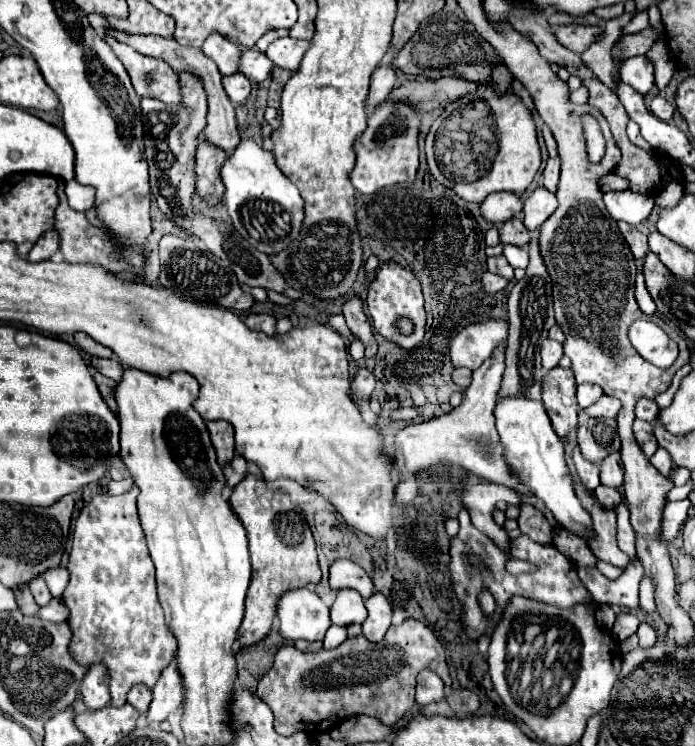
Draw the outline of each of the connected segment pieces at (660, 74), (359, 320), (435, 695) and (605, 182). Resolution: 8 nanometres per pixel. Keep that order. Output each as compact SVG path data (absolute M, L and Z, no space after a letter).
M657 42L649 52L647 58L651 58L651 62L655 64L655 84L659 90L665 90L673 72L675 72L675 62L673 56L667 48L665 42Z
M353 298L353 300L349 300L349 302L343 306L343 316L345 316L347 326L349 326L349 330L353 332L353 336L355 336L359 342L363 342L363 346L365 346L365 356L367 356L367 358L373 358L375 352L377 352L377 340L375 340L375 336L373 336L371 324L369 324L363 308L361 308L359 298Z
M421 670L417 676L417 694L415 700L421 706L441 700L443 694L443 680L433 670Z
M611 172L611 174L607 174L607 176L603 176L603 178L599 180L599 188L601 188L601 192L623 190L623 188L627 188L627 180L623 180L621 176L615 176L615 174Z

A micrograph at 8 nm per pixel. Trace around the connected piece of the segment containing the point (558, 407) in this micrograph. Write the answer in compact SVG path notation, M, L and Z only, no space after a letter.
M557 366L543 376L543 406L559 438L565 438L577 428L579 406L575 400L575 378L571 370Z

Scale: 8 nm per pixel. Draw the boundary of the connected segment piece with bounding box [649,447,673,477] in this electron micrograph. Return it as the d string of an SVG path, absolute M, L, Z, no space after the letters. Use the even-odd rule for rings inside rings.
M659 447L655 454L649 458L649 462L651 462L663 476L669 476L673 462L670 454L664 448Z

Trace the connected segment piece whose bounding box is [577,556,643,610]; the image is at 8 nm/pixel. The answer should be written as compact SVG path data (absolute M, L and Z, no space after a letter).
M635 556L617 580L605 578L597 568L579 568L579 578L597 604L639 608L639 582L643 578L643 564Z

